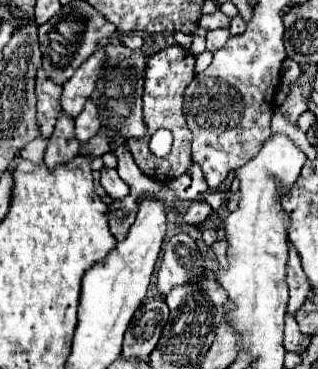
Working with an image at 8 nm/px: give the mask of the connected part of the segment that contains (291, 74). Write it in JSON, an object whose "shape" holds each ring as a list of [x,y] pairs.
{"shape":[[[286,59],[286,61],[282,63],[282,81],[284,81],[284,83],[294,83],[300,75],[302,75],[301,67],[296,61]]]}

